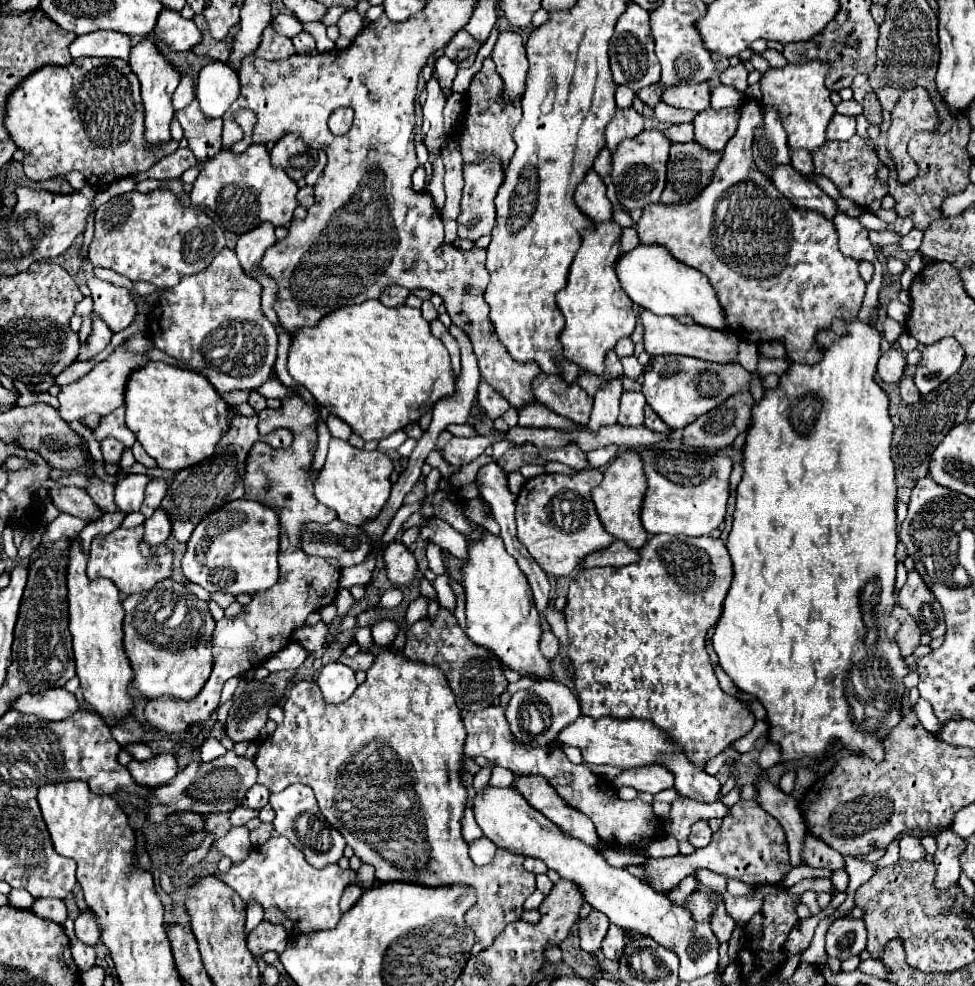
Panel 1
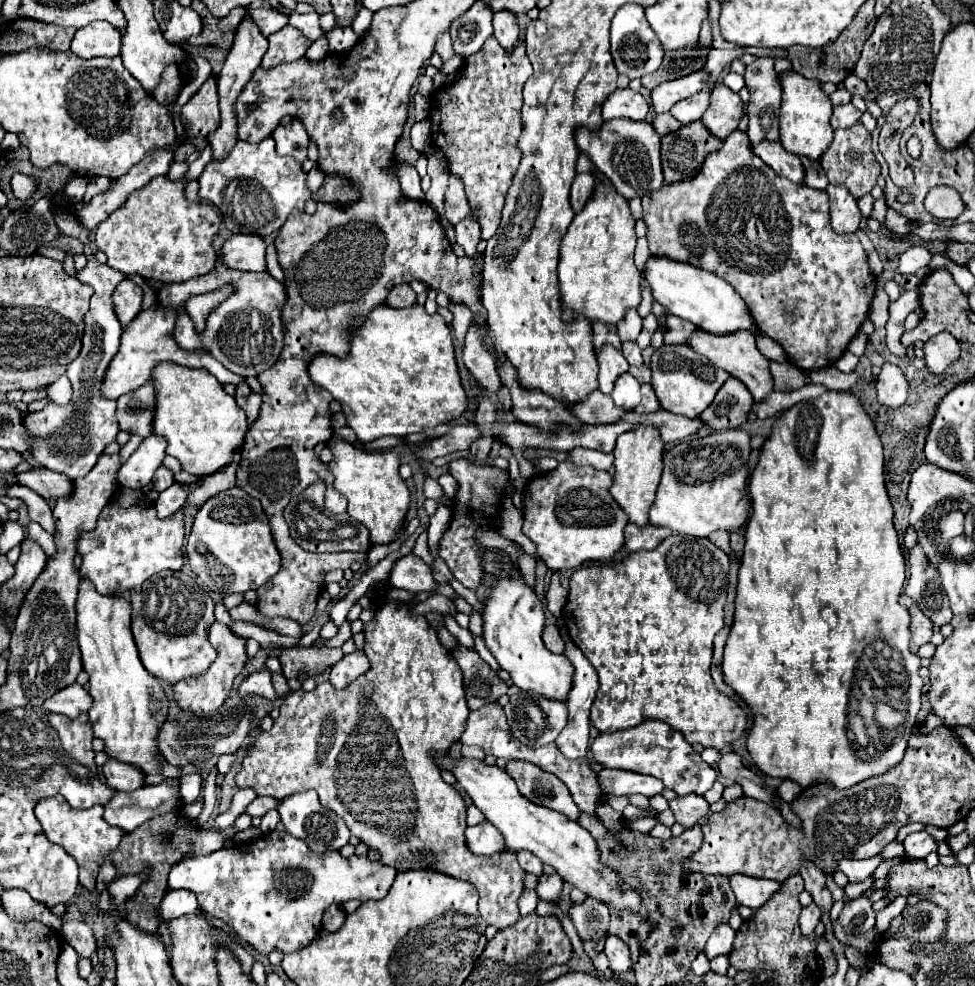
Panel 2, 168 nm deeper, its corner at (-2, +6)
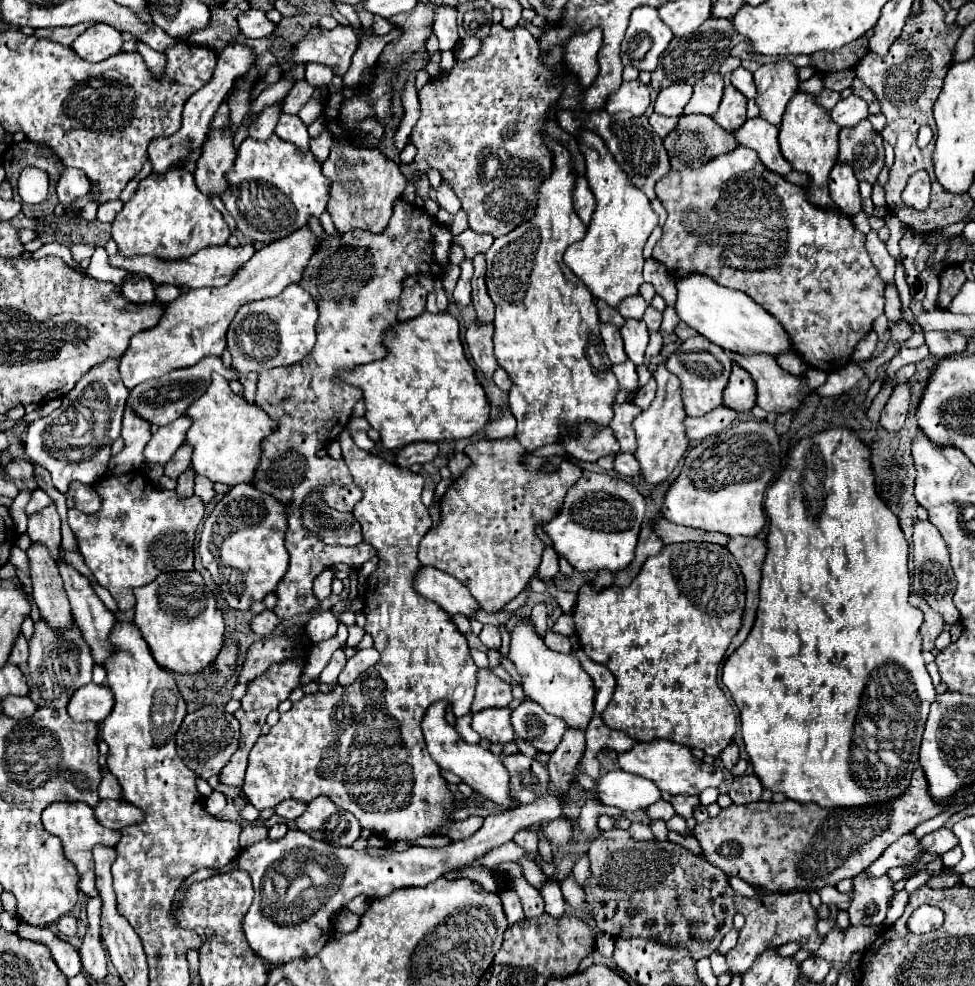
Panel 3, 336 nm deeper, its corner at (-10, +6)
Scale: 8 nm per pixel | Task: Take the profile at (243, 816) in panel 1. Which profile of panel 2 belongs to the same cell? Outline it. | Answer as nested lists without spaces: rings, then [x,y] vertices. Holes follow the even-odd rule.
[[[260,796],[260,798],[256,798],[254,802],[250,802],[250,804],[246,806],[246,814],[250,814],[250,816],[264,816],[268,810],[272,810],[272,808],[276,808],[276,806],[278,806],[278,800],[276,800],[276,798]]]

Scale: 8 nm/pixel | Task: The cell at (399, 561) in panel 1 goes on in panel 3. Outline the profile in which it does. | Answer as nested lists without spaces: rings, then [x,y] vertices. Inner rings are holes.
[[[420,568],[414,584],[424,598],[430,598],[448,614],[462,614],[470,618],[480,608],[468,588],[454,576],[444,574],[442,570]]]

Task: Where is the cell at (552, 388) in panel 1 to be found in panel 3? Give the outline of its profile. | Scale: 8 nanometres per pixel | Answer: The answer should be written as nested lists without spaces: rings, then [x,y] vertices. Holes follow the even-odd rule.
[[[614,404],[614,418],[610,422],[610,428],[614,430],[614,436],[620,442],[622,452],[634,452],[636,450],[636,434],[632,428],[632,420],[640,414],[642,410],[636,404]]]

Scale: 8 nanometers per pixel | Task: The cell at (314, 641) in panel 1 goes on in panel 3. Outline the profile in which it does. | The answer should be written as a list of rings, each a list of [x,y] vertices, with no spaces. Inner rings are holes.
[[[264,610],[264,612],[258,614],[256,618],[252,618],[250,630],[252,630],[254,634],[260,634],[260,636],[270,636],[270,634],[274,632],[274,628],[278,626],[278,622],[280,622],[280,618],[276,618],[274,612]]]

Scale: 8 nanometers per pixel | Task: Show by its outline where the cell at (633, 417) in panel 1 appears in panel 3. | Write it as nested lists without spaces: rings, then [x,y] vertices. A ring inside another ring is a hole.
[[[626,360],[622,364],[614,364],[612,370],[614,370],[622,390],[636,390],[638,388],[638,374],[636,374],[636,366],[632,364],[632,360]]]

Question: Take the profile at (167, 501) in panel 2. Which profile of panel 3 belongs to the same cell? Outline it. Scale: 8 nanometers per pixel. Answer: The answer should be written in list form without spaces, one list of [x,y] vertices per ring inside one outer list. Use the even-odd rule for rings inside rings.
[[[188,466],[182,476],[178,476],[178,486],[176,486],[178,496],[192,496],[194,494],[194,468]]]

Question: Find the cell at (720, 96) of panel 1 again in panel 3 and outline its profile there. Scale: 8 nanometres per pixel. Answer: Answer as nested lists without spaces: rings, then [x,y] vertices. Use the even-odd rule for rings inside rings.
[[[738,66],[738,68],[732,72],[730,80],[732,80],[732,86],[738,88],[746,98],[754,98],[754,96],[756,96],[756,86],[754,86],[754,82],[752,82],[752,72],[750,72],[750,70],[744,70],[742,66]]]

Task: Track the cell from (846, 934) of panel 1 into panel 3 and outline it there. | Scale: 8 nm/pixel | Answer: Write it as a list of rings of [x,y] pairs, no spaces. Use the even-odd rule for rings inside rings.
[[[866,872],[854,876],[852,900],[848,908],[850,924],[852,926],[882,924],[892,896],[894,896],[894,882],[886,874],[878,878],[868,876]]]

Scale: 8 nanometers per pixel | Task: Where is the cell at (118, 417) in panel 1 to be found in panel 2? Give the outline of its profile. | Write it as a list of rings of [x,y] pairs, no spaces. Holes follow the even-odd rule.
[[[150,382],[146,386],[140,386],[134,392],[128,392],[120,396],[116,408],[116,418],[120,424],[120,430],[136,434],[140,438],[150,436],[150,412],[154,410],[154,390],[150,388]]]

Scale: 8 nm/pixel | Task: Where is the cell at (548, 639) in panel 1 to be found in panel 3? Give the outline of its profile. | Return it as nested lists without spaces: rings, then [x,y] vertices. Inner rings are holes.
[[[552,630],[546,632],[544,644],[546,644],[550,650],[554,650],[554,652],[562,652],[562,654],[570,654],[570,652],[572,652],[570,640],[568,640],[566,636],[562,636],[562,634],[554,634]]]

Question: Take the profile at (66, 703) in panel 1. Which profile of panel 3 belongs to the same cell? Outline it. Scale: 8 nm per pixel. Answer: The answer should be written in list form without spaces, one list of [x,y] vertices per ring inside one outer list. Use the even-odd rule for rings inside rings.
[[[88,684],[82,686],[74,692],[70,704],[68,704],[68,714],[76,722],[94,722],[100,724],[114,708],[114,694],[108,686],[98,686],[98,684]]]

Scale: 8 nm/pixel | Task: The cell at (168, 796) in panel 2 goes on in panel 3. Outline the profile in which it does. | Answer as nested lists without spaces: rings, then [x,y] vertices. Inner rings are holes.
[[[100,800],[94,806],[94,818],[112,830],[120,830],[130,824],[142,822],[142,814],[132,804],[126,804],[122,800]]]

